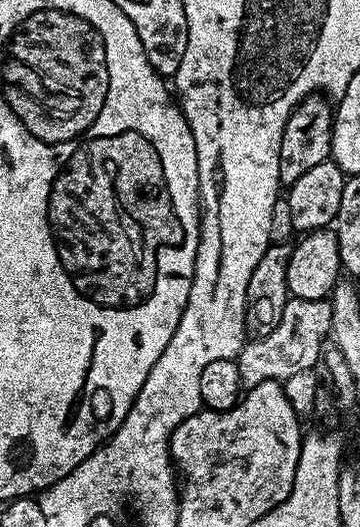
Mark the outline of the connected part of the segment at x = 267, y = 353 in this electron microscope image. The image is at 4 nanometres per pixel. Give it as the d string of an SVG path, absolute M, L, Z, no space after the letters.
M289 297L282 312L282 320L278 320L278 328L274 328L274 332L270 332L270 336L265 338L245 341L244 347L248 350L248 380L244 386L251 388L262 384L262 379L252 378L252 374L260 374L260 370L280 370L280 374L292 376L303 370L313 369L321 361L322 351L331 333L331 301Z

